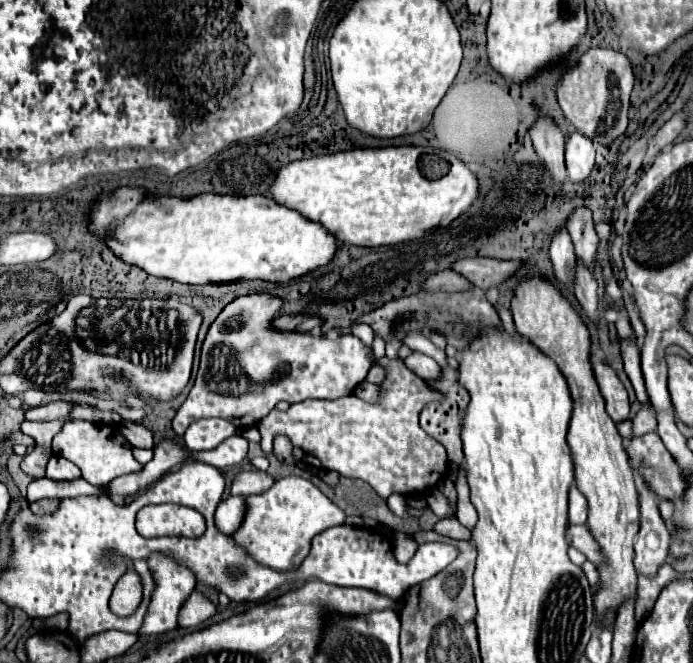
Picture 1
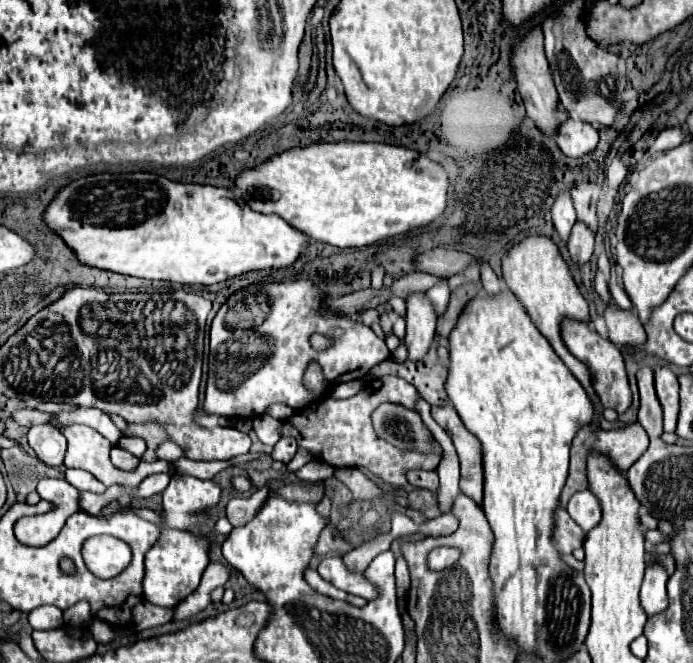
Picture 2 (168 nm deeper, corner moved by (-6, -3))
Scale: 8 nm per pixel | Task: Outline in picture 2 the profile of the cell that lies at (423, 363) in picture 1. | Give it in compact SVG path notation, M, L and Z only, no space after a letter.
M414 292L406 298L406 346L410 360L424 358L436 332L436 310L426 292Z

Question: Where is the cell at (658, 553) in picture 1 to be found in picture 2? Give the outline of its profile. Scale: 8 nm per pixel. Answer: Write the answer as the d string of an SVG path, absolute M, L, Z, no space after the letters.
M658 562L648 564L646 574L644 574L644 582L642 582L642 590L640 590L642 608L648 618L656 616L658 612L668 608L666 580L668 580L668 574Z

